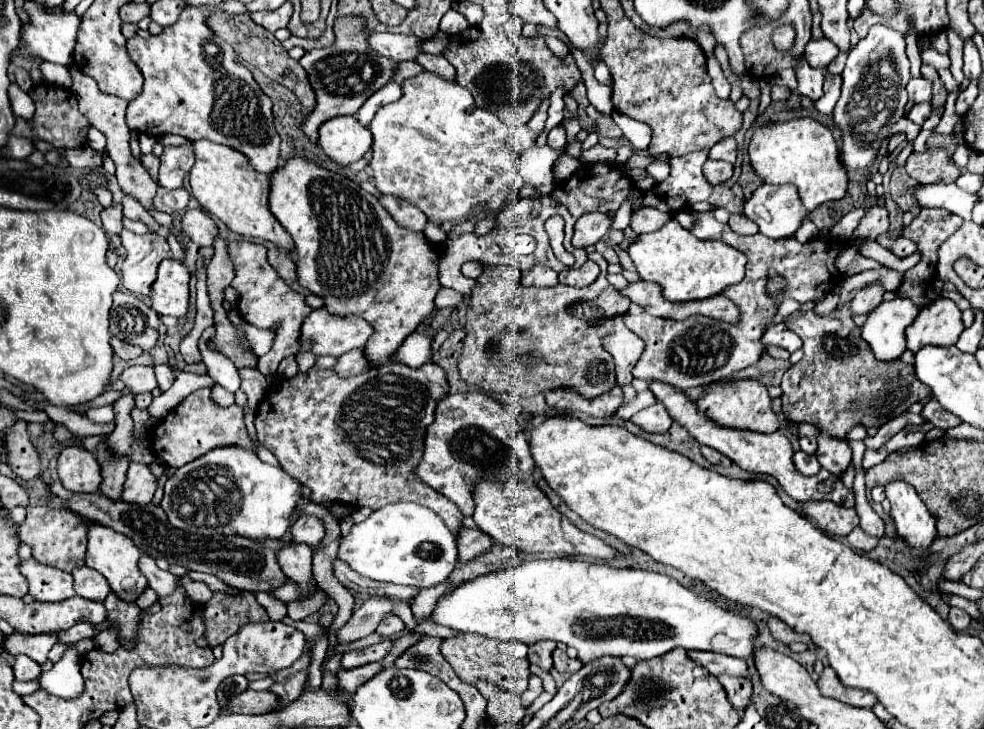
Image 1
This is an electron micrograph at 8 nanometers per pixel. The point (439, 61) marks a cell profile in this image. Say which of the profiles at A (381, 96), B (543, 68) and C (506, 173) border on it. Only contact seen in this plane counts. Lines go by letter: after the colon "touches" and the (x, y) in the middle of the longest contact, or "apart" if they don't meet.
A: apart
B: touches (451, 64)
C: touches (439, 73)

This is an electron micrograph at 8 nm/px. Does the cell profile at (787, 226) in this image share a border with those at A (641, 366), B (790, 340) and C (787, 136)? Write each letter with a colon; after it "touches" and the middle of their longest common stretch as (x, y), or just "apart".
A: touches (774, 238)
B: apart
C: touches (794, 188)

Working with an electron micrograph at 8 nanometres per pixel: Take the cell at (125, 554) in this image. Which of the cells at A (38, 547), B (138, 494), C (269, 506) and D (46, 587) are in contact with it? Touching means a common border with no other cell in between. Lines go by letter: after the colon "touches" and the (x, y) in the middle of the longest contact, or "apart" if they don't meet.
A: touches (86, 542)
B: apart
C: apart
D: apart

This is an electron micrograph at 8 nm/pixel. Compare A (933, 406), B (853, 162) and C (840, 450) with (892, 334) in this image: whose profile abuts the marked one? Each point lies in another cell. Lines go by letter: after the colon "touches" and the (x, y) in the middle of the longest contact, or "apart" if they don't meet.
A: apart
B: apart
C: apart

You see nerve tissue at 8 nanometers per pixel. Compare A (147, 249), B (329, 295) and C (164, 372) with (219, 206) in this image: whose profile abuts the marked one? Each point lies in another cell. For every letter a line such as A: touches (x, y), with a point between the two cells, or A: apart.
A: apart
B: touches (276, 217)
C: apart

